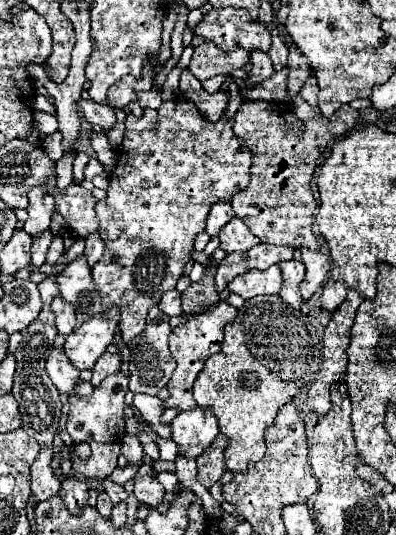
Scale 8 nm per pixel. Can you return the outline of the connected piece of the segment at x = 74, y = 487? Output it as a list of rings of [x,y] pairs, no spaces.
[[[68,477],[68,479],[62,481],[60,497],[64,499],[68,511],[72,515],[76,515],[86,505],[86,499],[88,499],[88,483],[86,481],[80,481],[76,477]]]

